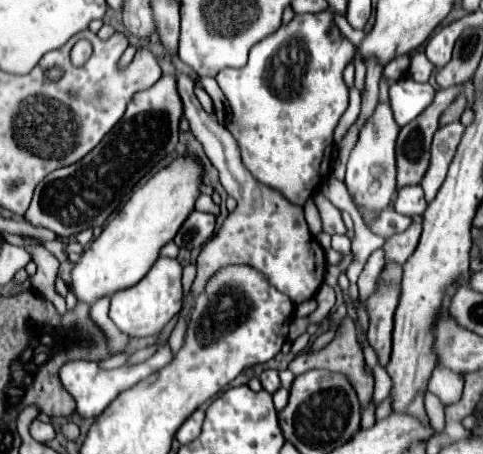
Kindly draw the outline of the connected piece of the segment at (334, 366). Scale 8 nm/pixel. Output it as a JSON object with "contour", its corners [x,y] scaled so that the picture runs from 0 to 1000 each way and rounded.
{"contour":[[[718,694],[706,703],[698,729],[694,729],[694,742],[685,756],[677,756],[669,769],[660,773],[627,773],[619,778],[602,800],[598,800],[598,813],[611,822],[611,826],[623,826],[640,813],[681,813],[681,817],[706,817],[710,826],[723,830],[723,839],[731,844],[739,870],[743,870],[743,883],[747,883],[747,896],[756,896],[772,870],[772,830],[764,830],[752,813],[756,795],[752,795],[752,773],[739,756],[739,742],[735,742],[735,707]]]}

